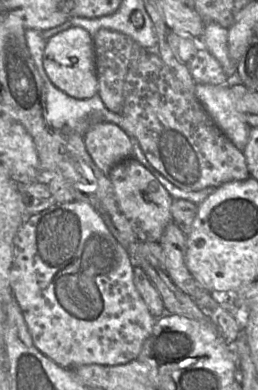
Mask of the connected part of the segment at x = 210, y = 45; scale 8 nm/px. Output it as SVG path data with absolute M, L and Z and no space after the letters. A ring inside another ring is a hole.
M206 22L202 36L197 40L200 47L205 47L221 64L229 78L236 71L237 62L228 52L228 29L214 22Z

